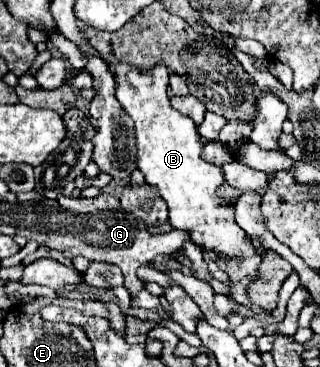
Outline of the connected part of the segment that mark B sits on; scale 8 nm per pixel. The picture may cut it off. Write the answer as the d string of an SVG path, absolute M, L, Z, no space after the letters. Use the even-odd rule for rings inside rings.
M128 63L112 65L116 79L116 99L122 109L132 117L138 145L138 169L144 173L146 183L154 187L170 209L170 225L174 229L190 231L190 241L202 249L212 249L232 261L220 265L230 275L232 297L240 305L250 305L246 299L248 281L256 275L260 265L260 255L252 249L248 235L236 225L234 209L220 197L216 197L216 187L224 181L222 169L206 163L202 159L202 147L198 129L194 121L176 109L172 109L168 99L168 69L156 67L150 71L138 71Z

